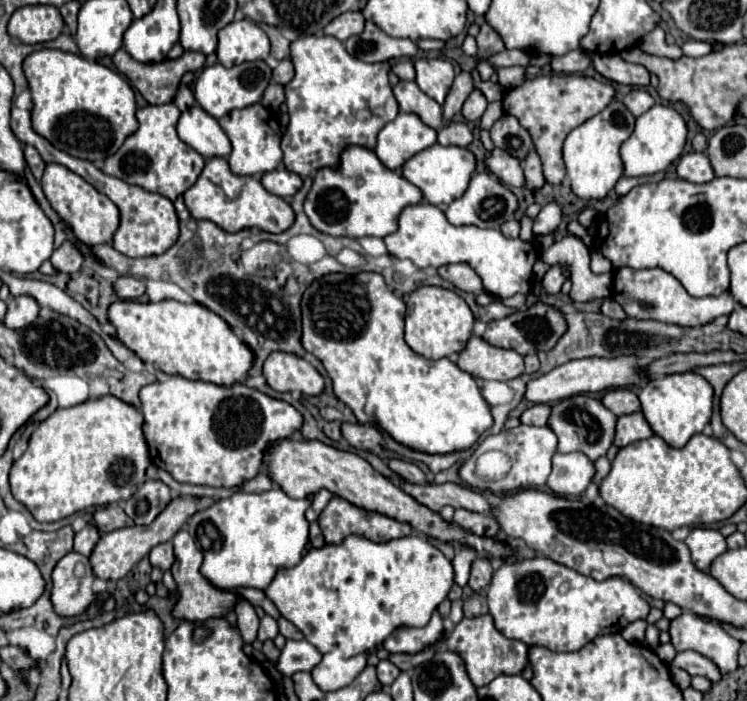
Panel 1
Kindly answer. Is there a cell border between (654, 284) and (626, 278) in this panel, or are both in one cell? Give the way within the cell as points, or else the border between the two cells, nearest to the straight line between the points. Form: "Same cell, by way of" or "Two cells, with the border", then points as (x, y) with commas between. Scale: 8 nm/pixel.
Same cell, by way of (645, 287)

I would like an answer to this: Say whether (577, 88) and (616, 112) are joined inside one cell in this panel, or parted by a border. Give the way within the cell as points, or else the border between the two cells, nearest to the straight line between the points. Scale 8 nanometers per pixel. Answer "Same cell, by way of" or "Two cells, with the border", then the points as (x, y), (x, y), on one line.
Two cells, with the border (563, 144), (566, 136), (576, 126), (580, 126), (580, 124), (589, 120), (592, 116), (604, 110), (606, 106), (609, 106), (616, 93)

